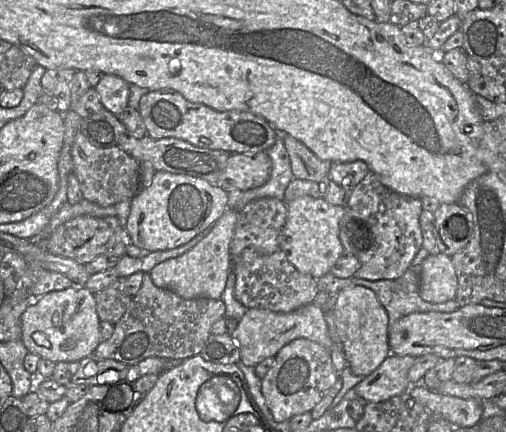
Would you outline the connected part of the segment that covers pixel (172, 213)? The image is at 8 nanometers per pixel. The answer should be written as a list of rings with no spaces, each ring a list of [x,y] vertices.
[[[156,171],[153,180],[131,200],[125,229],[133,245],[146,253],[174,249],[212,226],[228,207],[228,192],[208,181],[166,171]]]

